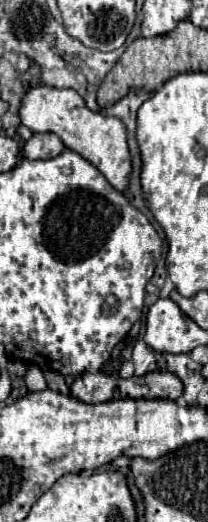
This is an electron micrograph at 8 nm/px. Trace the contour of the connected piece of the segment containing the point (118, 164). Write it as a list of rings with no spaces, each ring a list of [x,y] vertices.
[[[55,87],[29,89],[27,95],[23,97],[19,115],[21,115],[21,123],[29,127],[33,133],[49,131],[61,137],[67,149],[79,153],[91,165],[95,165],[119,193],[125,193],[129,189],[129,177],[133,165],[131,165],[131,153],[127,145],[127,129],[119,117],[93,113],[87,109],[79,93],[75,93],[73,89],[55,89]]]

